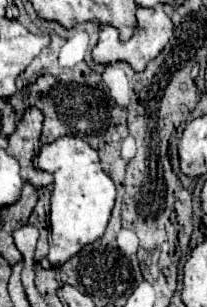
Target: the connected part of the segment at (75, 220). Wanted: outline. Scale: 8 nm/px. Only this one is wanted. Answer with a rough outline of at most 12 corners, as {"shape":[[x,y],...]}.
{"shape":[[77,136],[45,144],[55,178],[47,260],[103,236],[115,184]]}

